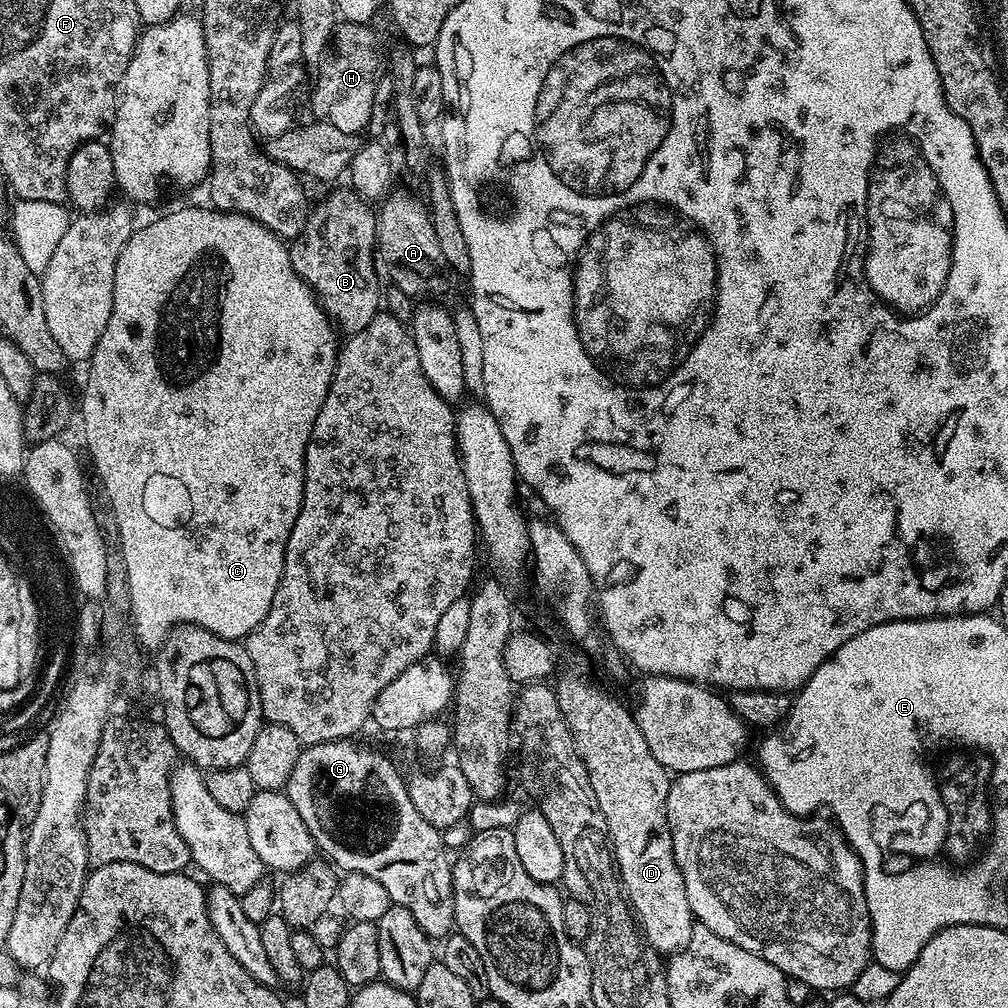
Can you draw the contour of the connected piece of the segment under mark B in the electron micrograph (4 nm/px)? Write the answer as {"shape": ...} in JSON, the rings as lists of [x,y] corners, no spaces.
{"shape":[[[356,191],[332,192],[309,211],[304,231],[288,250],[294,270],[312,287],[329,320],[344,334],[362,330],[382,308],[382,283],[376,273],[377,213],[372,208]]]}

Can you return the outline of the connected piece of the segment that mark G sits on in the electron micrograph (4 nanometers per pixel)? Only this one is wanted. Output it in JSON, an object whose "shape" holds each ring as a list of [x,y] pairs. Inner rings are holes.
{"shape":[[[349,738],[307,745],[301,751],[298,762],[294,762],[294,770],[290,770],[287,796],[313,836],[317,849],[337,869],[367,874],[369,878],[382,882],[392,903],[410,910],[410,914],[414,914],[414,922],[422,926],[428,937],[443,938],[453,931],[456,919],[452,893],[453,861],[450,856],[448,860],[450,852],[444,845],[441,829],[430,826],[430,822],[418,814],[405,777],[400,777],[391,758],[383,756],[376,748],[367,748],[356,742]]]}

